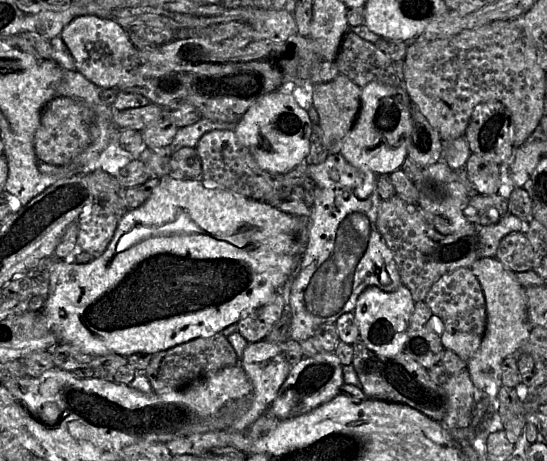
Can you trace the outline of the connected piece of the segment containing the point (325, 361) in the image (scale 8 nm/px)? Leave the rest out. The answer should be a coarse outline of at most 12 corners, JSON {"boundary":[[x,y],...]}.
{"boundary":[[334,353],[292,365],[269,411],[277,422],[340,394]]}

